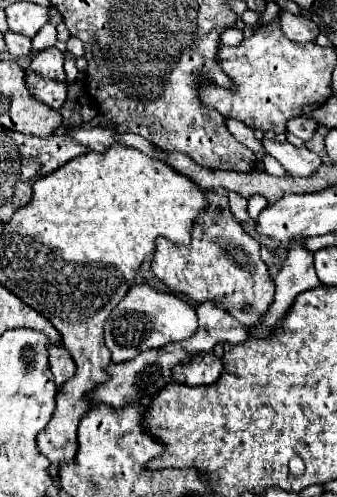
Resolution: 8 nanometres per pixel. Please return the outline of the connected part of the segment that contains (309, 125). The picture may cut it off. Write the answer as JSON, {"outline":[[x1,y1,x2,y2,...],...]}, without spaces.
{"outline":[[303,116,291,118,291,120,287,122,287,132,299,136,303,142,311,140,311,136,313,136,315,130,317,130,317,122,315,122,315,120,307,120,307,118,303,118]]}

